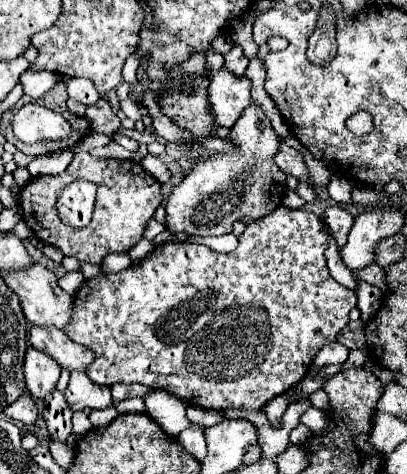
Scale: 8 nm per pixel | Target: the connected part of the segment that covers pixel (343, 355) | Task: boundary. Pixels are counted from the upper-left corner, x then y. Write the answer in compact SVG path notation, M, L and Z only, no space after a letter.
M333 342L333 344L323 346L323 348L317 352L317 356L315 356L315 360L313 360L313 366L319 370L319 368L329 366L329 364L343 364L343 362L347 360L347 356L349 356L349 348L345 348L345 346L339 344L339 342Z

